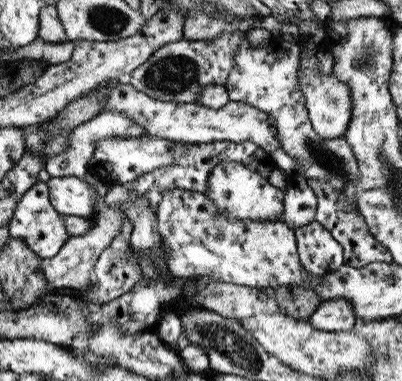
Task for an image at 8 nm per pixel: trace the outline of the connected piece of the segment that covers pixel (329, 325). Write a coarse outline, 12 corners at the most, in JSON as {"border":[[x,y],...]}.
{"border":[[342,298],[322,300],[306,320],[318,331],[350,330],[356,321]]}

